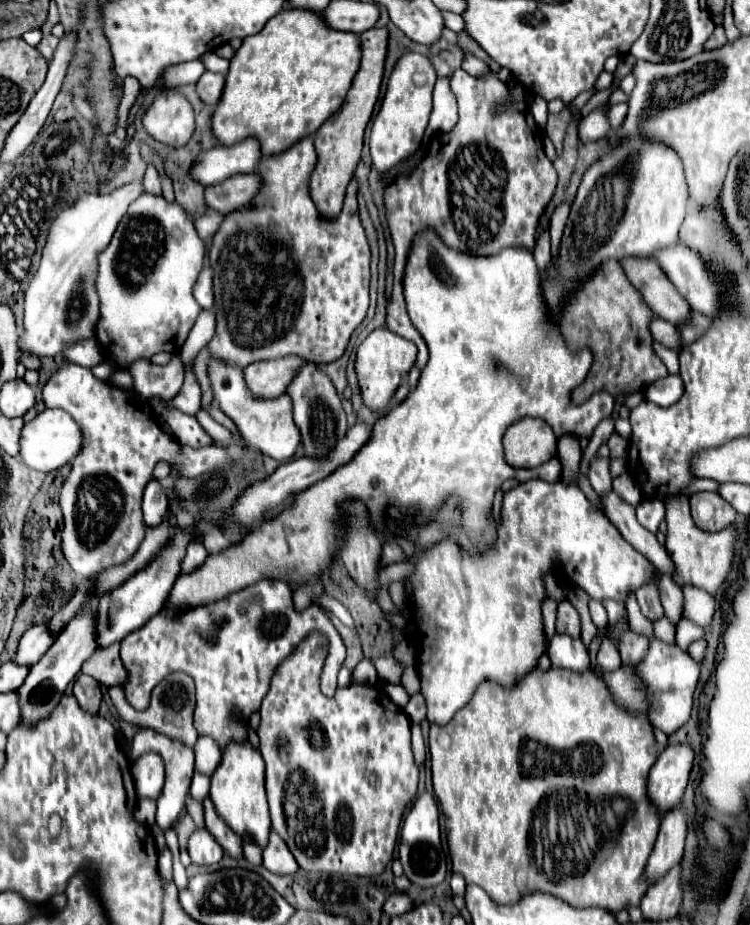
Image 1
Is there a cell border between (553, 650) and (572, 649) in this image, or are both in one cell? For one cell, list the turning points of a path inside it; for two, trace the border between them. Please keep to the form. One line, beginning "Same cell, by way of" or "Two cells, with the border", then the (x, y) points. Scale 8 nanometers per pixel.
Same cell, by way of (562, 649)

